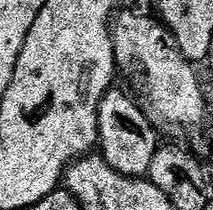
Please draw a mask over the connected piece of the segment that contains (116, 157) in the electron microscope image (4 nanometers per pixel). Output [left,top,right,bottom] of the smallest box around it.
[98,89,160,178]

